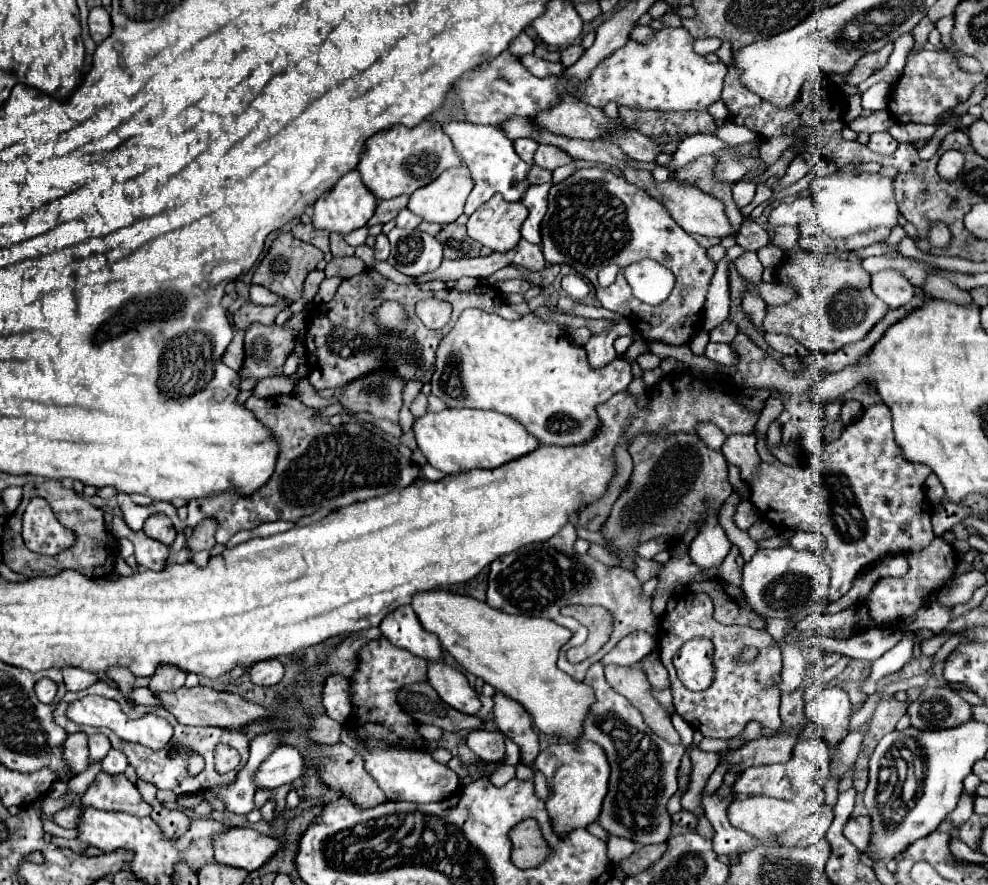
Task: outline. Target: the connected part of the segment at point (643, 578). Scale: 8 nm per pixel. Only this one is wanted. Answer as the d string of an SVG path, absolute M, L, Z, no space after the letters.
M637 554L634 556L634 561L636 562L635 575L642 584L653 577L657 577L666 565L653 560L642 559Z

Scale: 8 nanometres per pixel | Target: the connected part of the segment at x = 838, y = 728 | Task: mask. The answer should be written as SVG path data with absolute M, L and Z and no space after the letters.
M840 686L824 688L812 702L806 704L806 714L812 722L824 728L826 742L832 746L832 750L836 750L840 740L846 736L850 706L848 692Z

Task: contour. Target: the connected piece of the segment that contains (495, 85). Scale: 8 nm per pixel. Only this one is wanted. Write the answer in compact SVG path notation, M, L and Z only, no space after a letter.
M506 50L504 54L496 56L494 62L486 62L484 66L464 74L464 78L456 82L454 88L462 100L468 122L500 126L512 116L532 116L544 108L554 106L560 94L560 78L536 78L520 64L518 58Z

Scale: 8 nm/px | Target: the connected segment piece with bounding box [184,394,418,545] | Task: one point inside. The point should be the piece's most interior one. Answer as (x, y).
(351, 464)

